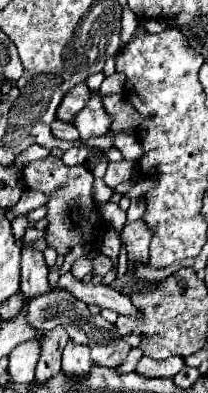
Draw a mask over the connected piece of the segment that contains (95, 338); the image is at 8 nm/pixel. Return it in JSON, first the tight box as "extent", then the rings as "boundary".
{"extent":[28,291,132,367],"boundary":[[[52,291],[52,293],[48,293],[48,297],[36,297],[36,301],[32,301],[32,309],[30,309],[28,317],[30,315],[32,315],[32,325],[36,325],[36,329],[48,331],[48,329],[54,329],[56,325],[60,325],[66,329],[66,333],[70,335],[70,341],[74,345],[90,347],[90,359],[94,365],[118,367],[126,359],[128,351],[132,349],[124,341],[124,337],[120,337],[116,325],[102,319],[102,315],[90,315],[88,307],[68,291]]]}

